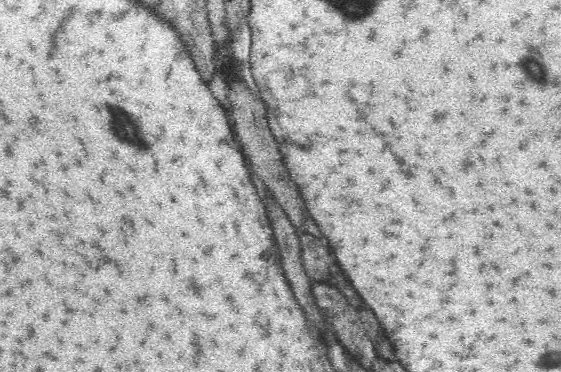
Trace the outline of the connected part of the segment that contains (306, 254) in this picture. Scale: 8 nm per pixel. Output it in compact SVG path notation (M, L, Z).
M302 235L300 238L301 256L307 276L311 281L329 284L330 269L336 265L332 253L322 245L320 239L312 235Z

